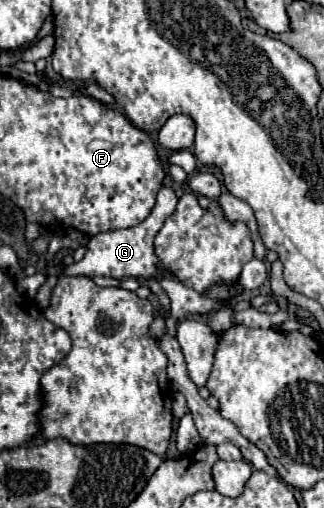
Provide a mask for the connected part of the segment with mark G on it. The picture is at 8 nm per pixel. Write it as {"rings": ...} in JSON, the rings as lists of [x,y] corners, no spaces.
{"rings":[[[161,187],[157,193],[157,203],[143,223],[129,229],[117,229],[111,233],[99,233],[91,237],[89,243],[85,245],[87,247],[85,257],[79,263],[69,265],[69,269],[63,269],[63,273],[103,275],[103,277],[115,277],[115,279],[123,279],[123,277],[143,277],[143,279],[171,277],[173,279],[173,273],[169,273],[169,269],[165,269],[161,261],[157,261],[157,253],[153,253],[153,241],[155,241],[155,235],[161,231],[161,225],[165,223],[165,219],[173,215],[175,207],[177,207],[177,197],[173,189]]]}

